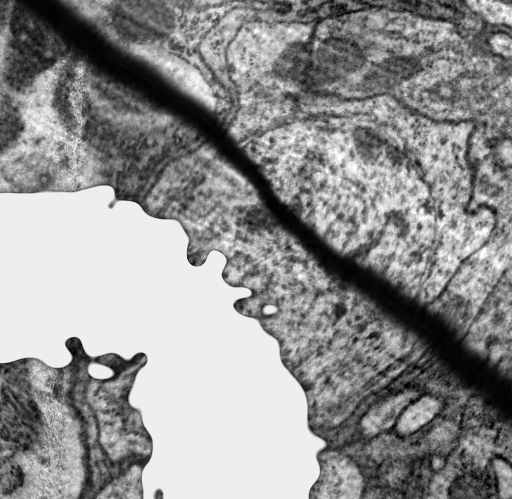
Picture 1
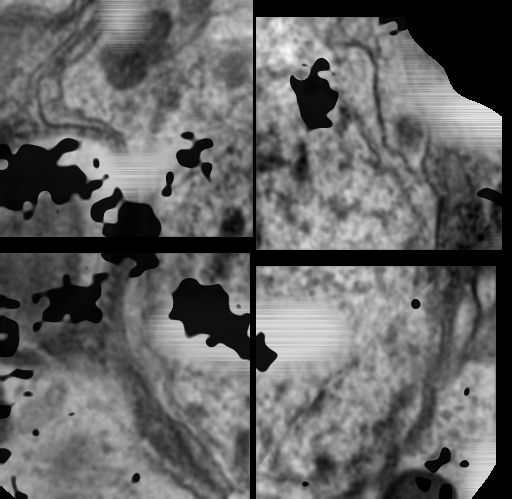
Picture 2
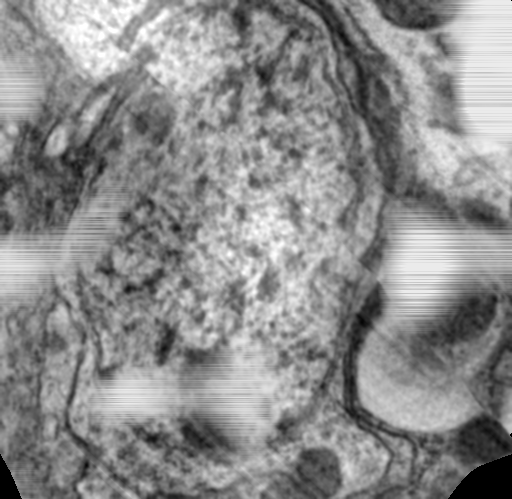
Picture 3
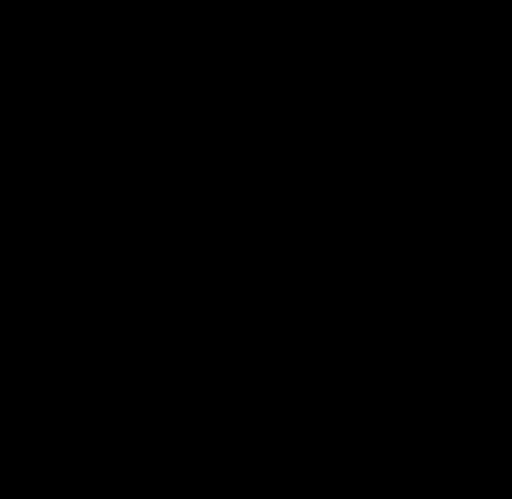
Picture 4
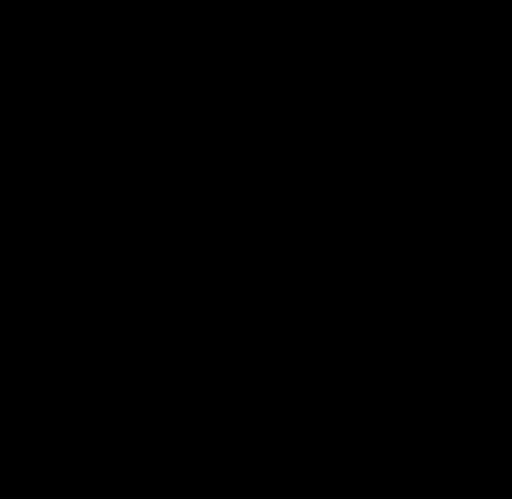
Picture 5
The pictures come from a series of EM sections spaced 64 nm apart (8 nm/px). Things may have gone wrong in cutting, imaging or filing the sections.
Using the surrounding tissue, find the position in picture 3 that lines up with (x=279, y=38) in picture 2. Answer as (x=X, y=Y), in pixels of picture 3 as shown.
(x=146, y=470)

